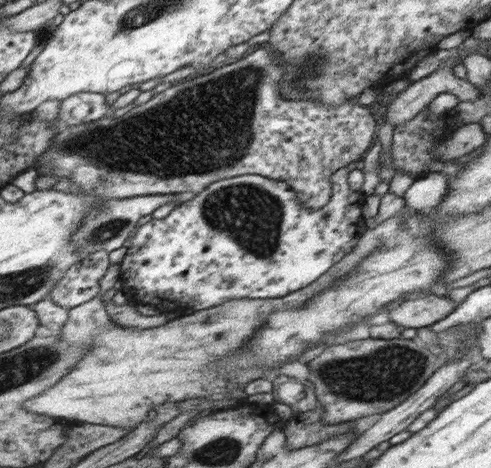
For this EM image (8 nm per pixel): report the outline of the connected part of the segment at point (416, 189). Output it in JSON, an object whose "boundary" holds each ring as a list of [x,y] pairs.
{"boundary":[[[428,172],[420,178],[415,178],[402,196],[405,208],[416,212],[434,210],[445,196],[445,189],[446,173]]]}

